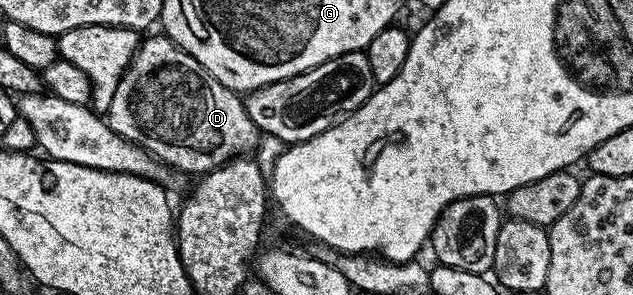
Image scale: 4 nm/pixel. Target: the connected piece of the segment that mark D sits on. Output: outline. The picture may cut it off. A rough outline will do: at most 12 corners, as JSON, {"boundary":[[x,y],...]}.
{"boundary":[[158,33],[109,98],[115,134],[193,177],[259,132]]}

